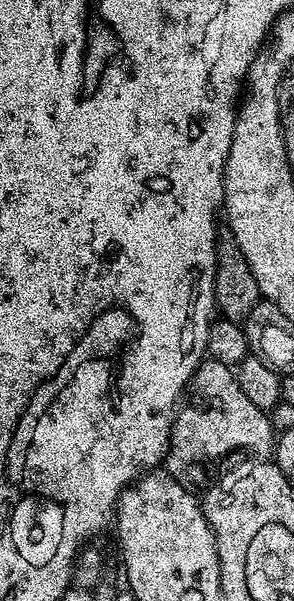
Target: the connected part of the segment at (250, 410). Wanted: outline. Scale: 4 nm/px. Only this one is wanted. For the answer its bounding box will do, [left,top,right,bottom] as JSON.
[164,358,276,476]

